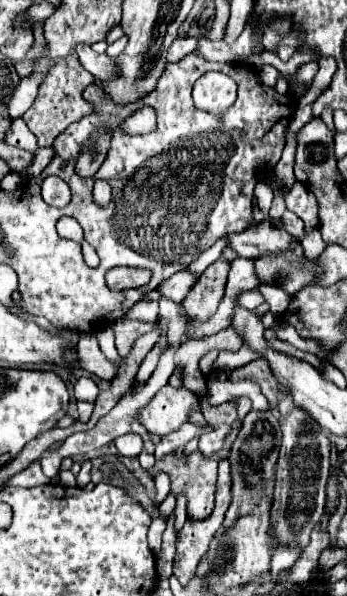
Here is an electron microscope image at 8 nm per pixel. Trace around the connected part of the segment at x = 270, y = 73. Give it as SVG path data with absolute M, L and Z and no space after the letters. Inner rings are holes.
M263 65L263 67L261 67L261 71L259 71L261 81L263 81L265 85L269 85L269 87L273 87L273 85L275 85L275 79L277 79L279 75L281 75L281 73L279 73L275 67L271 67L271 65Z

